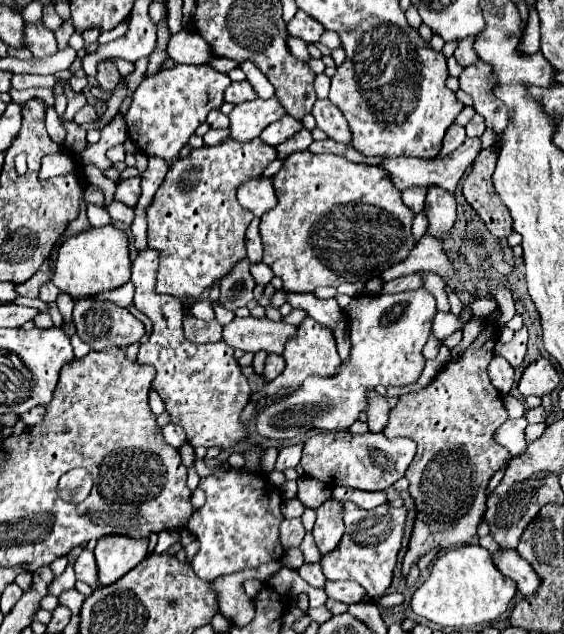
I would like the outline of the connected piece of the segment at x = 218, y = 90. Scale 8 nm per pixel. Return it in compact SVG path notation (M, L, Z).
M176 65L174 69L144 77L126 115L130 141L134 141L144 155L162 157L172 165L196 127L206 121L206 115L224 103L228 85L230 77L214 71L210 65Z

